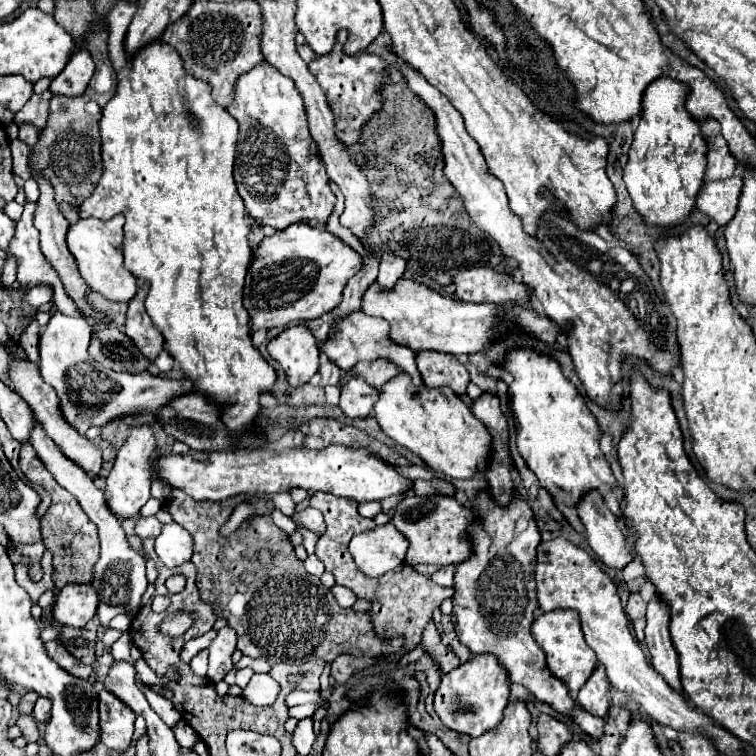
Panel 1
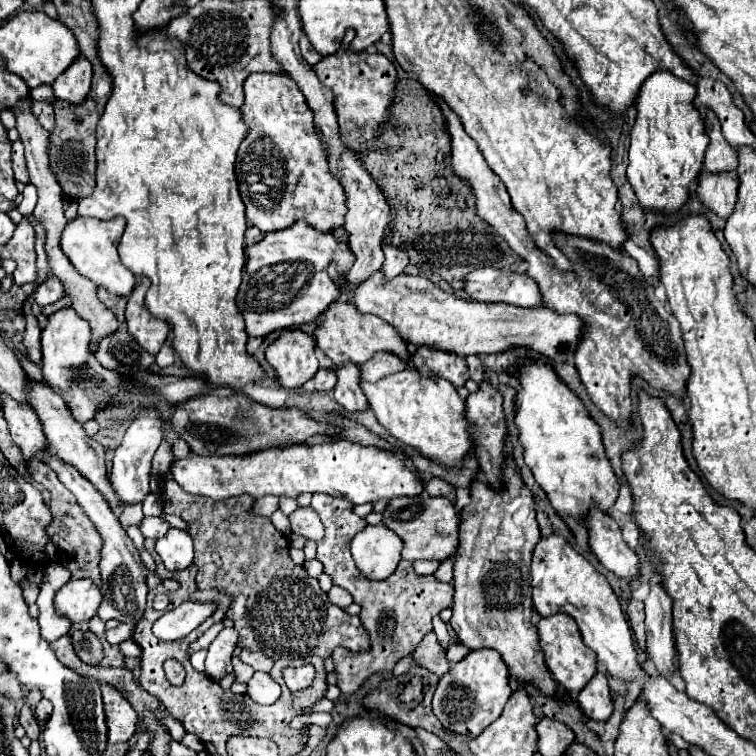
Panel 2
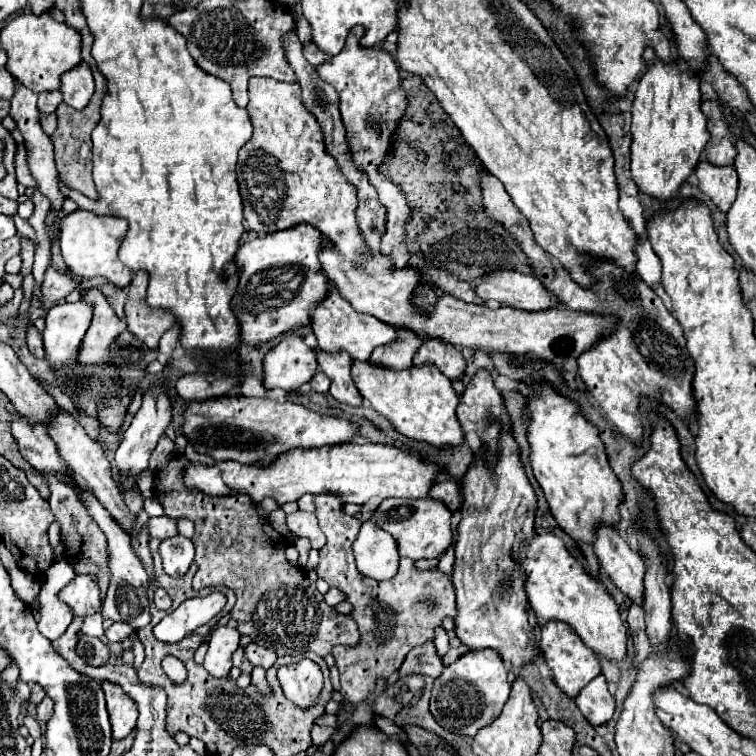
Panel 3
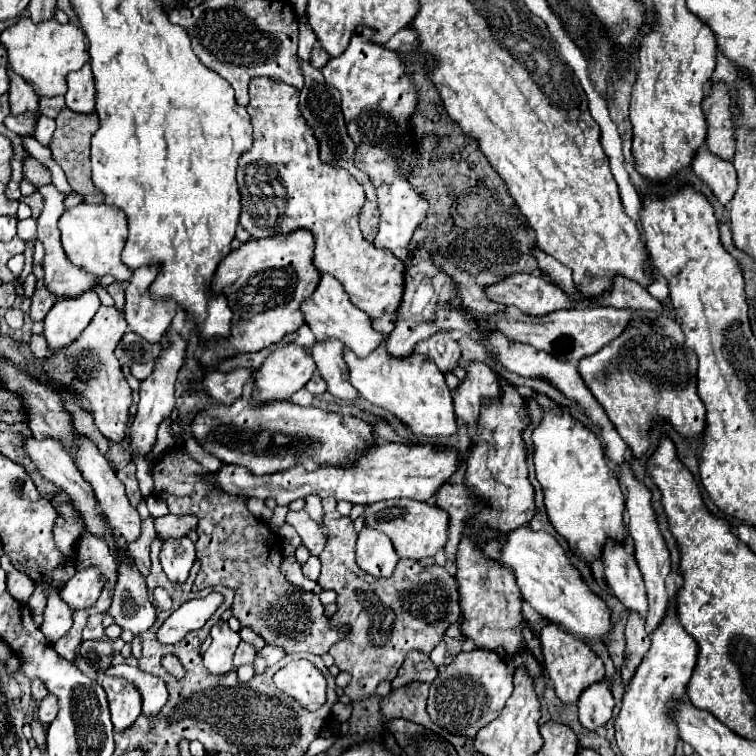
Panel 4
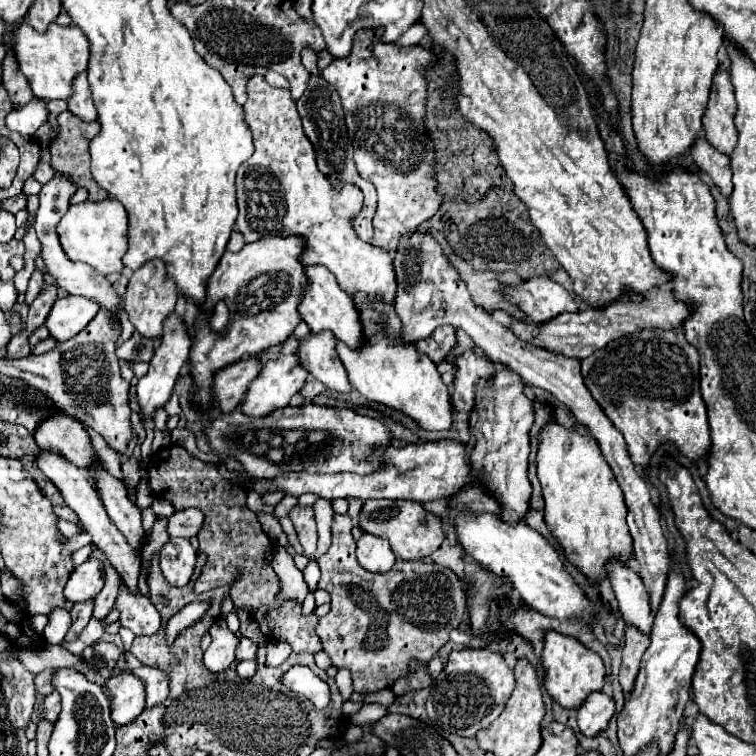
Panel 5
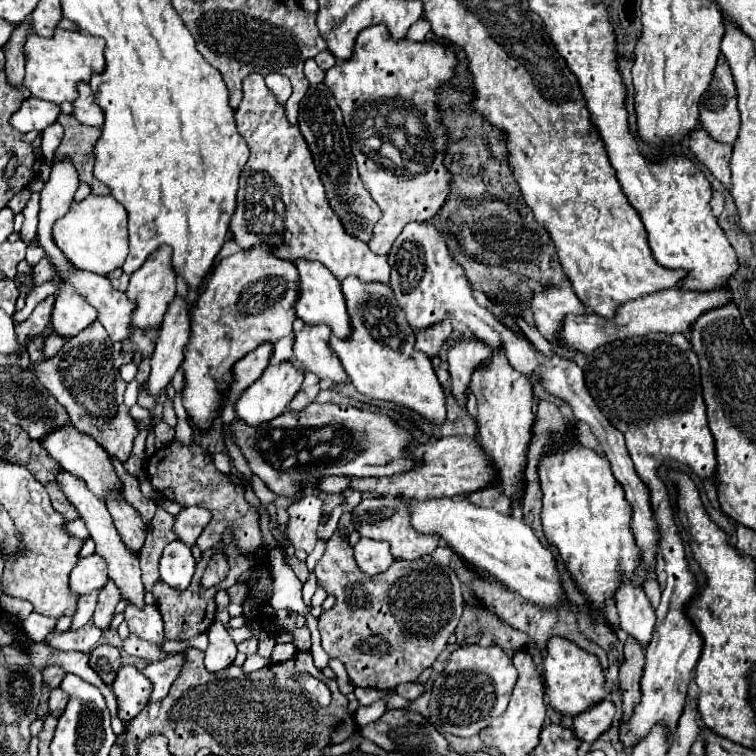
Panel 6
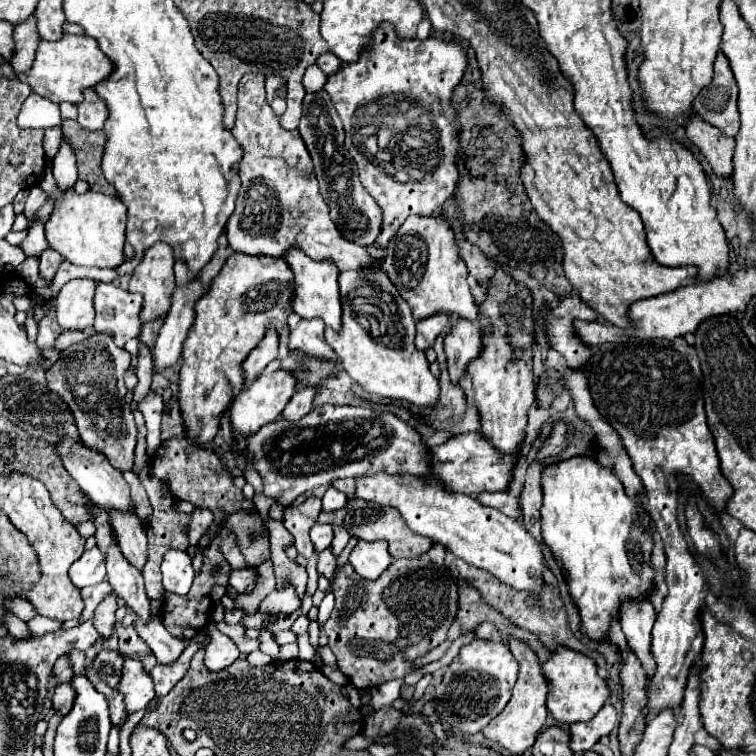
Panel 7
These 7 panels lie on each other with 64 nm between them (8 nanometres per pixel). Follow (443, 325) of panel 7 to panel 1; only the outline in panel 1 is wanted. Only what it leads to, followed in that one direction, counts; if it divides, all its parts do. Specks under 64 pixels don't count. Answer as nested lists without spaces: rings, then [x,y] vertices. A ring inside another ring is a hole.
[[[418,352],[416,364],[428,386],[450,386],[458,396],[466,392],[470,374],[460,358],[442,352]]]

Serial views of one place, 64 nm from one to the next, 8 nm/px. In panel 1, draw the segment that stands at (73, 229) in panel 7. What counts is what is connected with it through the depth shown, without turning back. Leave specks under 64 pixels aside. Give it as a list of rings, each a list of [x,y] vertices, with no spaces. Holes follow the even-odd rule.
[[[120,214],[106,222],[96,220],[96,218],[86,218],[86,220],[78,220],[76,224],[72,224],[70,232],[66,234],[66,244],[78,264],[80,276],[90,284],[94,292],[100,292],[108,300],[114,300],[114,302],[130,302],[136,294],[136,278],[124,268],[122,226],[124,226],[124,218]]]

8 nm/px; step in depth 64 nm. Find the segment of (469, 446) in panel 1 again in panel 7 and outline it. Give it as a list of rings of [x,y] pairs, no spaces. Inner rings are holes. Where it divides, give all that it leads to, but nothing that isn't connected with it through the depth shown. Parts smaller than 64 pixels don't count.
[[[346,270],[338,276],[342,300],[342,330],[324,330],[326,342],[338,354],[342,368],[364,390],[408,400],[416,406],[434,406],[438,402],[438,380],[428,368],[424,352],[414,346],[414,324],[406,300],[394,290],[384,270]]]

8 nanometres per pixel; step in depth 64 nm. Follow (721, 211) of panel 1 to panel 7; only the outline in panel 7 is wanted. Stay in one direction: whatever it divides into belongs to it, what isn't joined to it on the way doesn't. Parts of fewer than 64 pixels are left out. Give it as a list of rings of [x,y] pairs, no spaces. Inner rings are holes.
[[[690,114],[690,118],[686,118],[684,128],[692,144],[706,156],[714,172],[720,176],[730,176],[732,156],[734,156],[734,138],[726,138],[722,132],[714,130],[714,126],[698,118],[698,114]]]

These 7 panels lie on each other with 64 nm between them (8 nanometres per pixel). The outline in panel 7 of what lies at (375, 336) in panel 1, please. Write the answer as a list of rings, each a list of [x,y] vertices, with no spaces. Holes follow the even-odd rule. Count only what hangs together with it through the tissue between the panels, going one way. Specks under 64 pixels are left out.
[[[292,246],[286,256],[282,256],[290,270],[294,272],[294,296],[292,296],[292,310],[300,318],[322,318],[326,326],[340,330],[342,324],[342,304],[340,304],[340,292],[338,292],[338,268],[334,262],[326,260],[310,260],[302,250]]]

